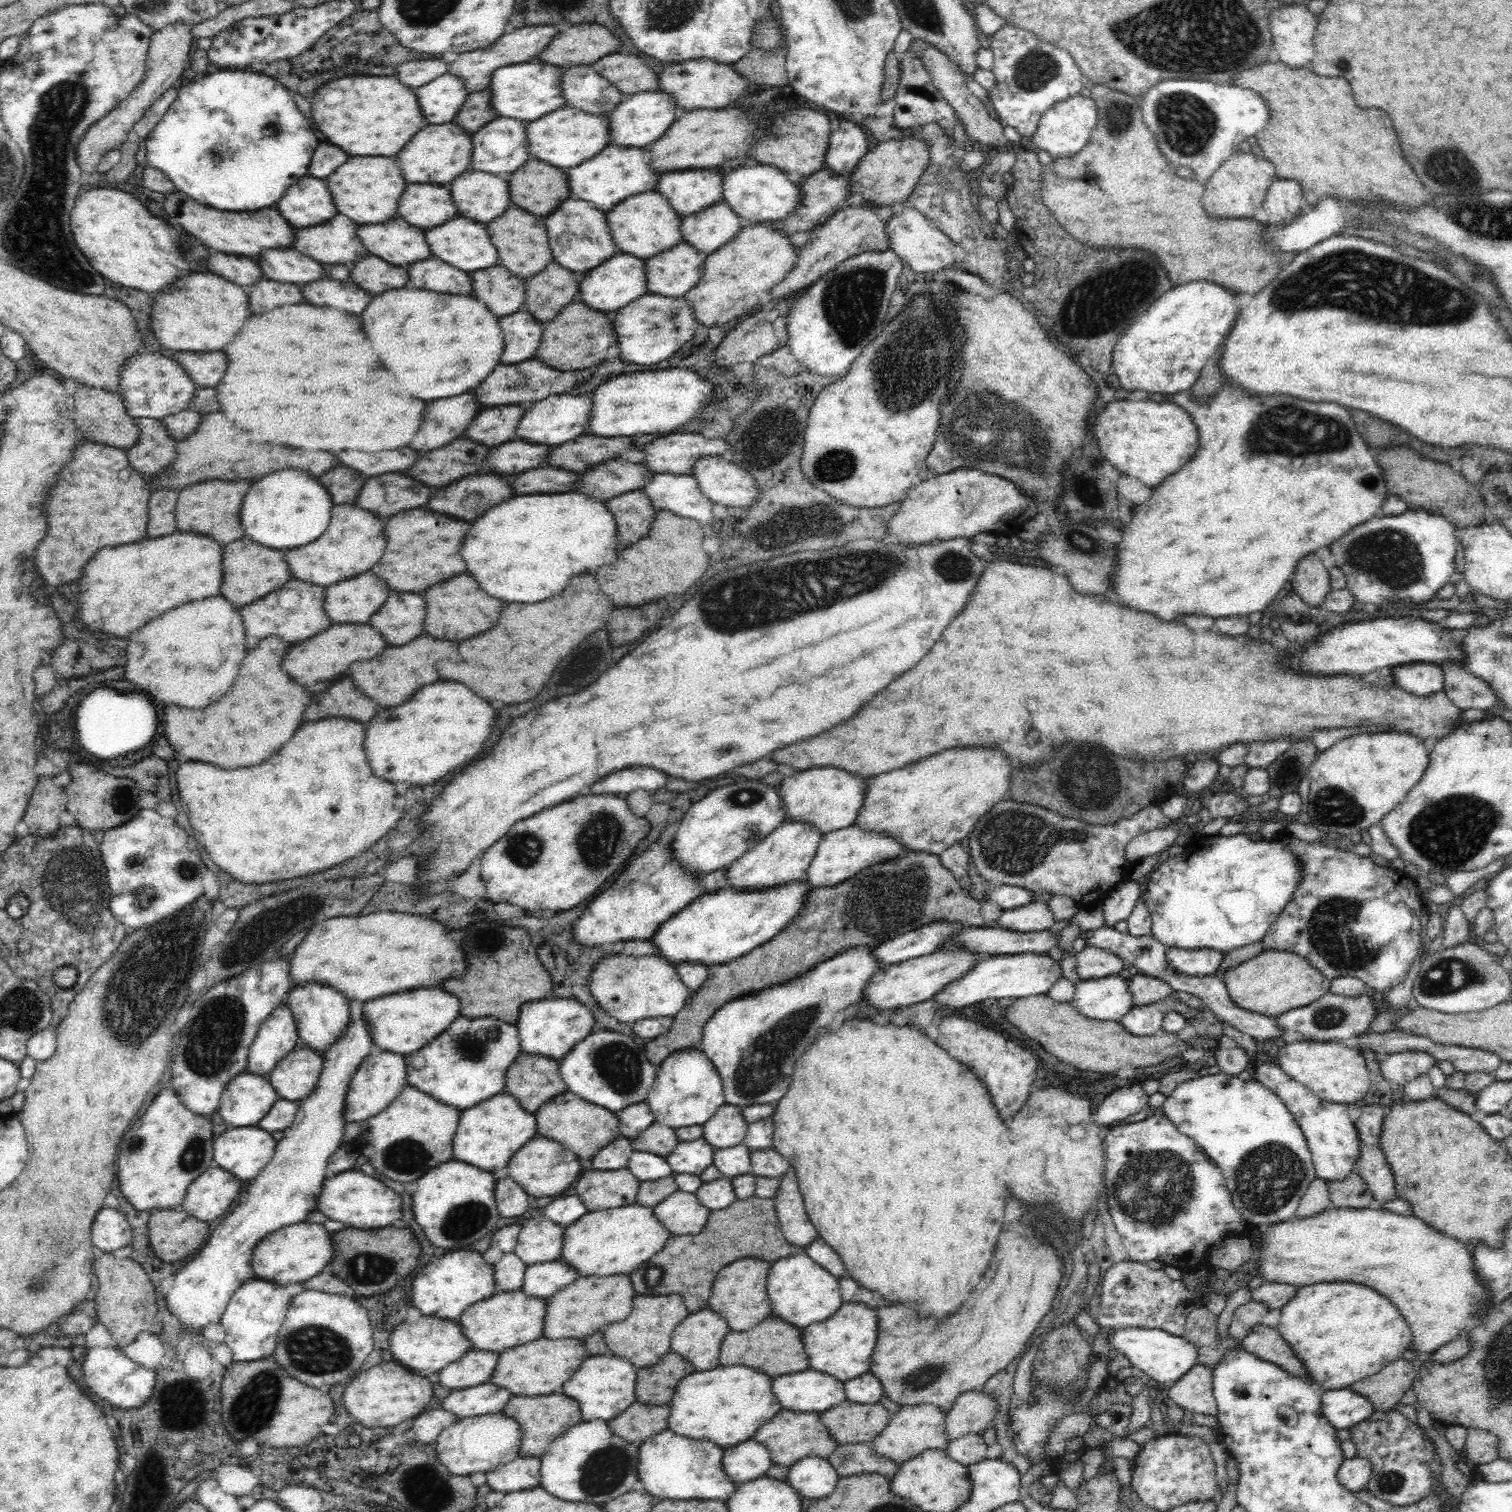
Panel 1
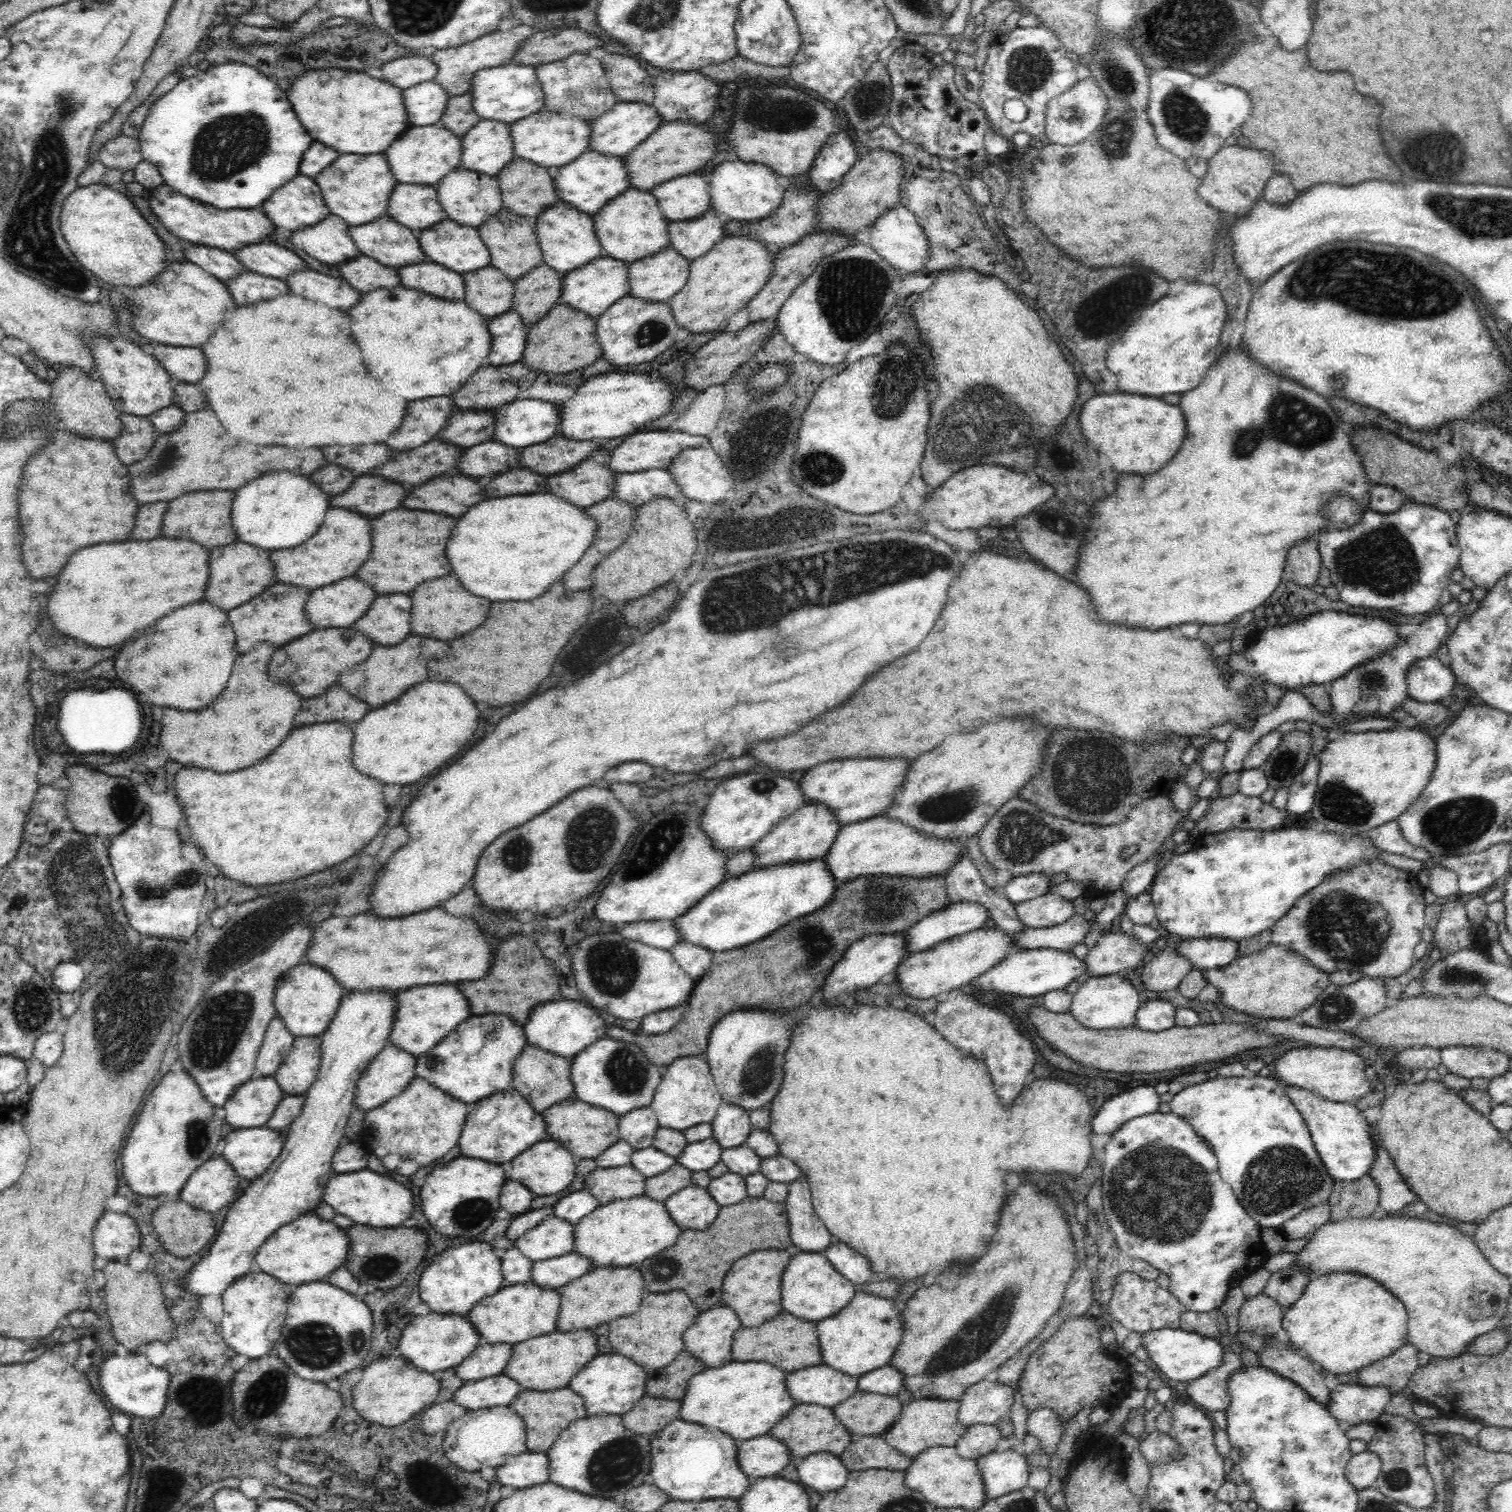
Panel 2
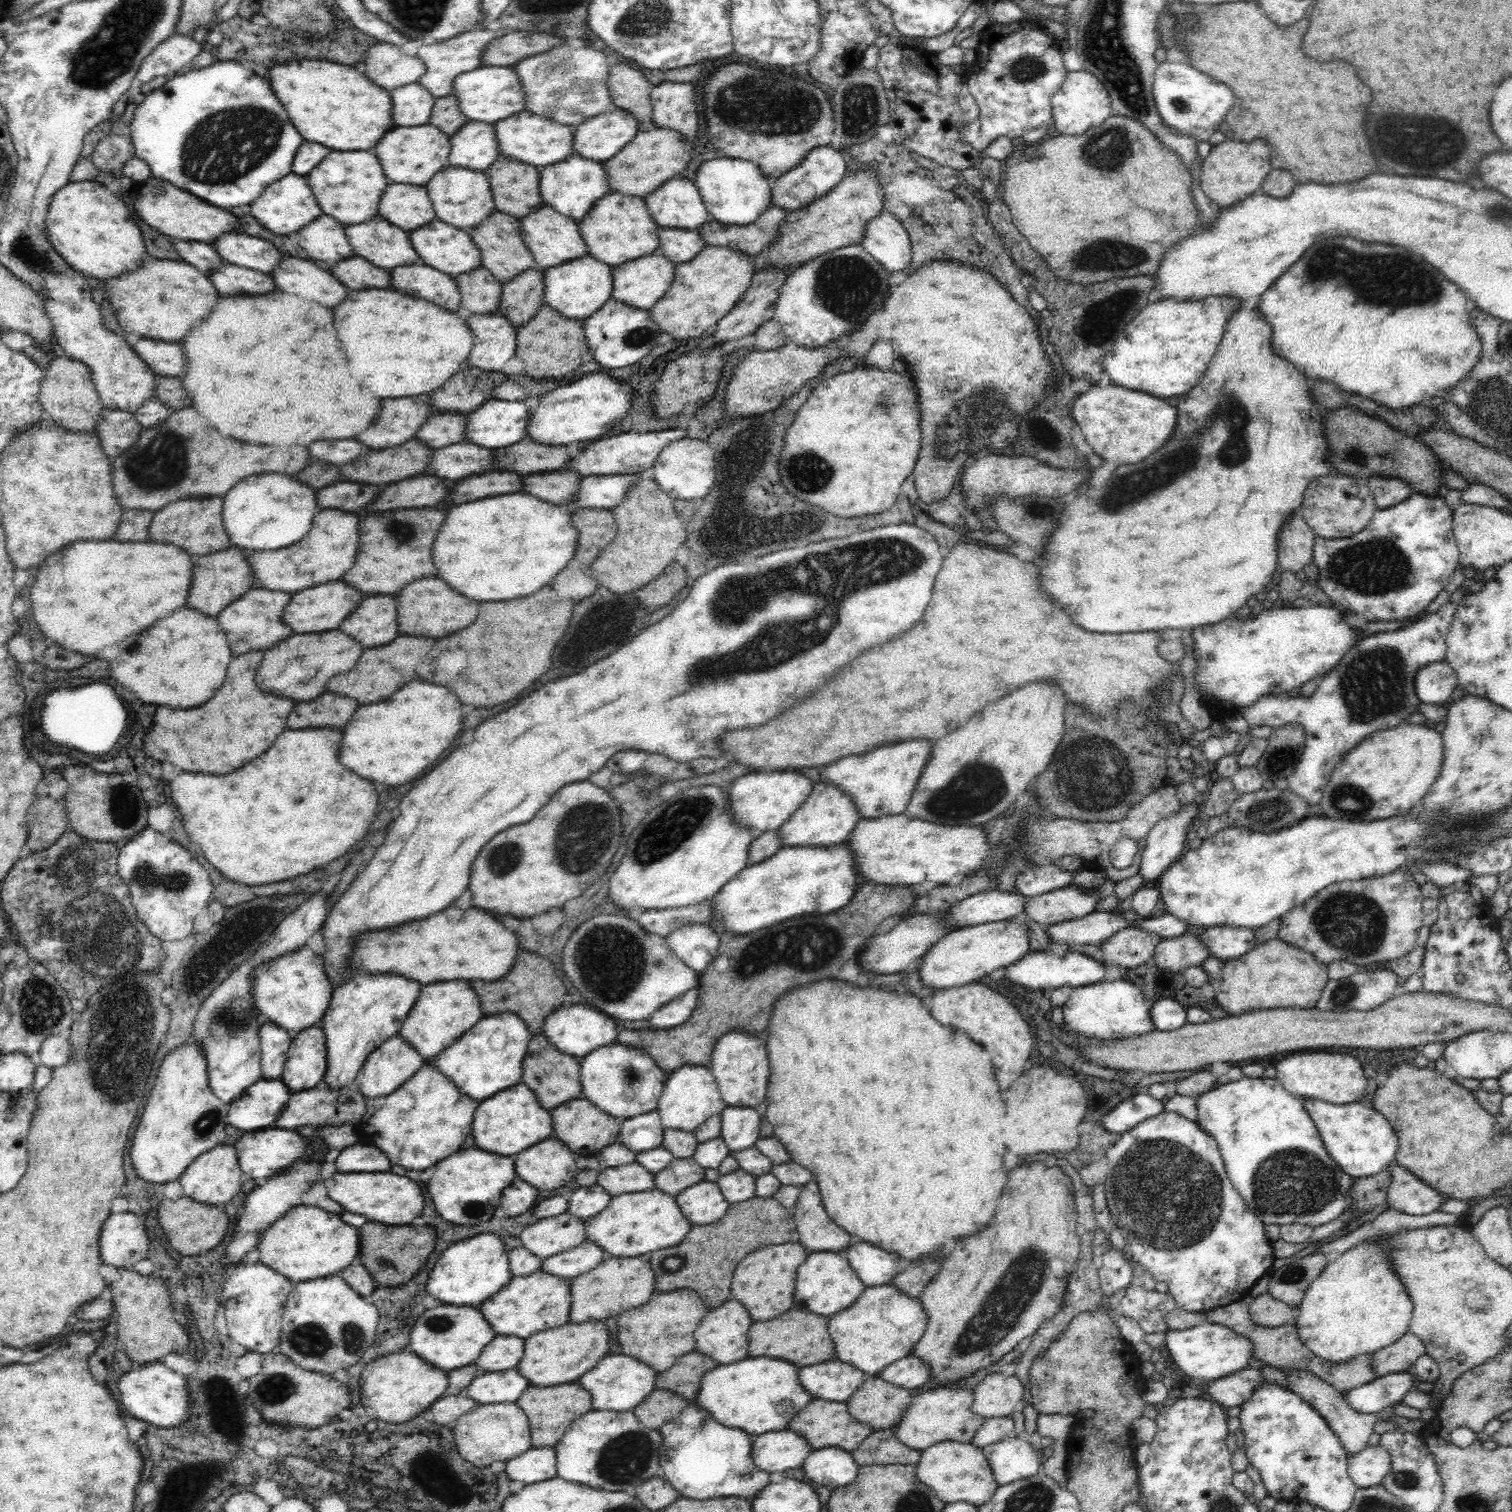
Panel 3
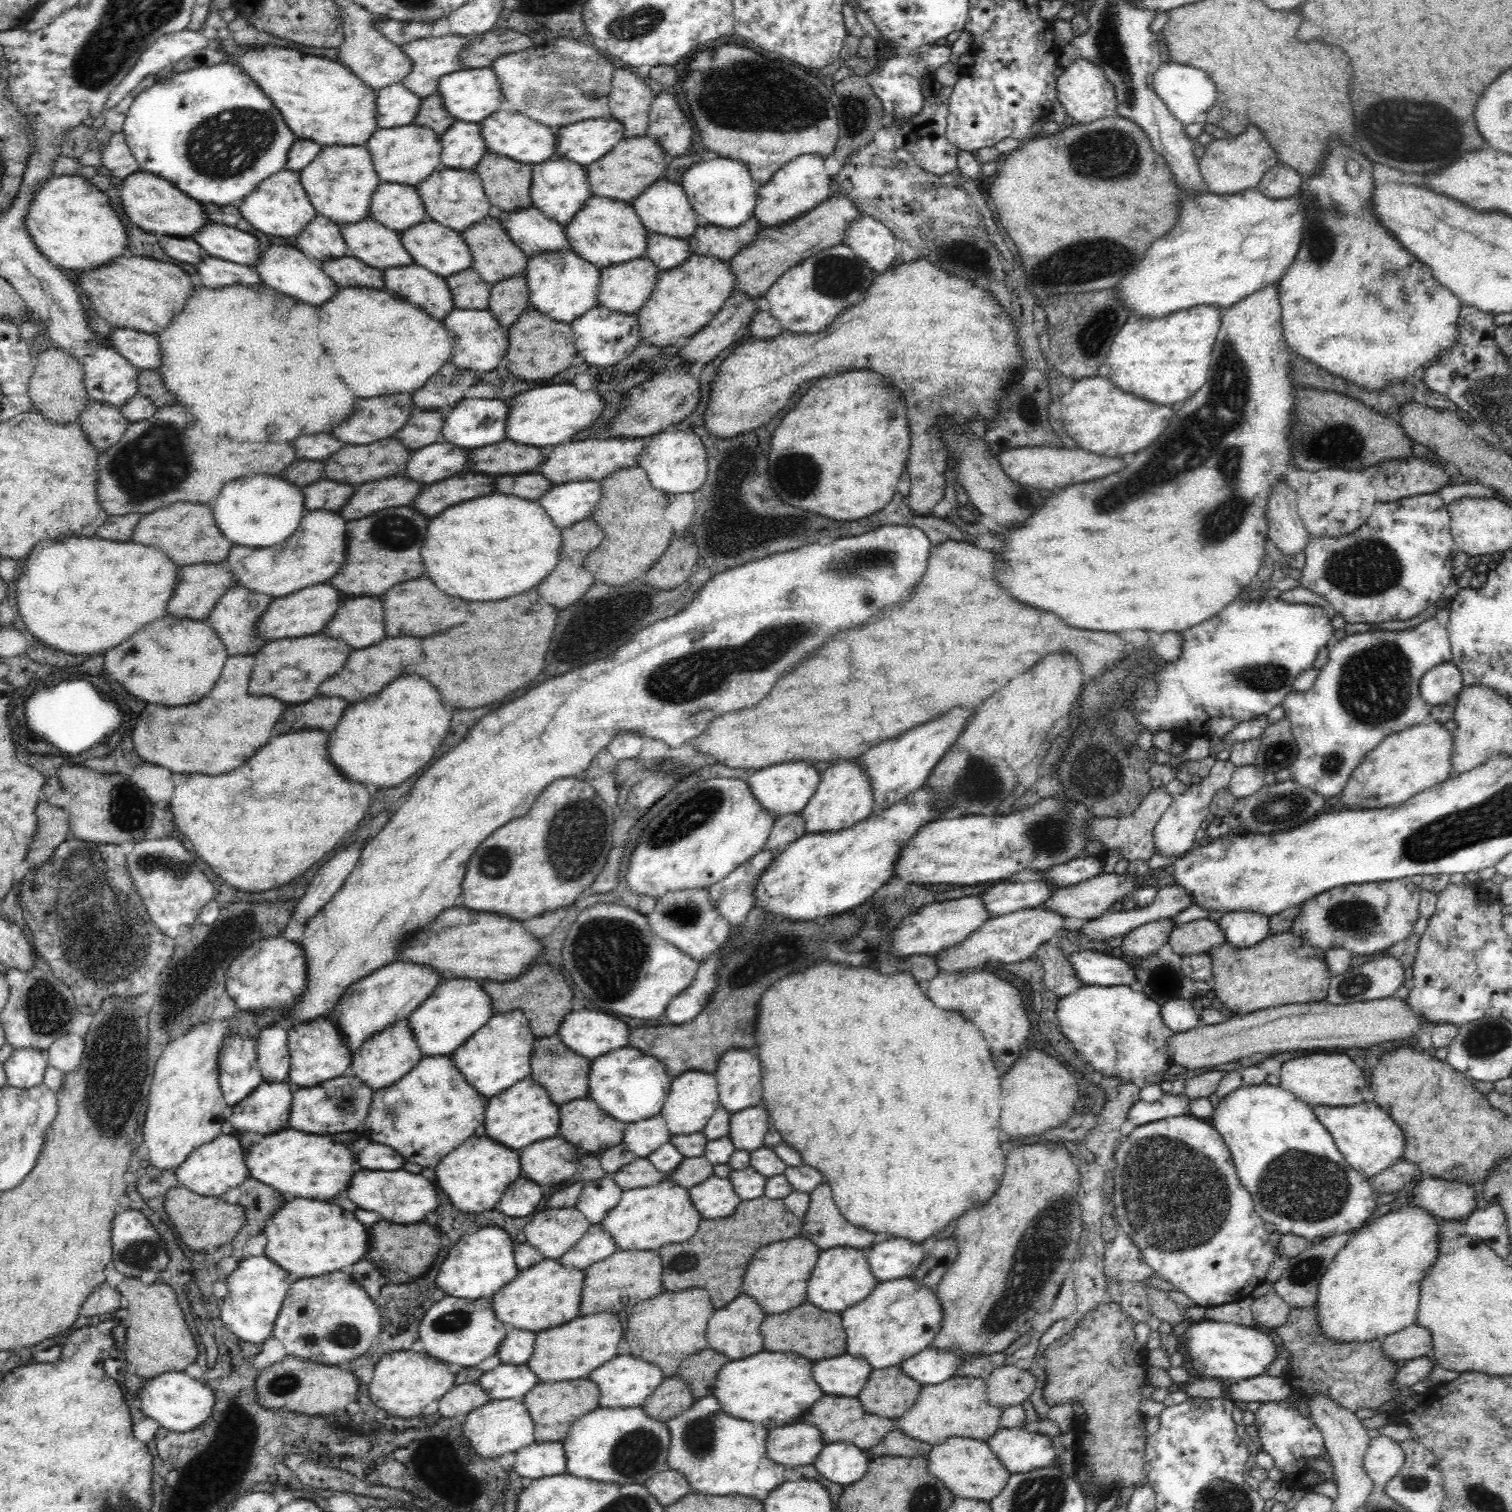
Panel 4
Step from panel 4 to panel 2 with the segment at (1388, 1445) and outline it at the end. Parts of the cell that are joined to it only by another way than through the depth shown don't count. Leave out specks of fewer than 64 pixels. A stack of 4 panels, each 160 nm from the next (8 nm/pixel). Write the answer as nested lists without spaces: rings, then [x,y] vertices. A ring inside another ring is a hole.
[[[1365,1450],[1351,1456],[1346,1465],[1345,1475],[1349,1484],[1356,1491],[1360,1491],[1374,1485],[1380,1470],[1380,1458]]]

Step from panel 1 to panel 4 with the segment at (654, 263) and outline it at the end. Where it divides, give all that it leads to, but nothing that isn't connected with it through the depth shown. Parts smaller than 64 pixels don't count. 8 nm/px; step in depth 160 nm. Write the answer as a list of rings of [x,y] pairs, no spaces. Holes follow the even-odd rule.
[[[647,255],[603,268],[597,290],[597,304],[608,306],[609,310],[624,314],[638,314],[656,288],[661,272],[662,270],[653,264]]]

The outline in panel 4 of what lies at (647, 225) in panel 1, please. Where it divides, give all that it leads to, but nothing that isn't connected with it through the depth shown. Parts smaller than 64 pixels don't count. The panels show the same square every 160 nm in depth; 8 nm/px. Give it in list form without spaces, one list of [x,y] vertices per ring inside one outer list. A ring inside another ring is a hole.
[[[592,195],[565,226],[571,250],[600,269],[619,265],[646,255],[649,231],[632,203]]]

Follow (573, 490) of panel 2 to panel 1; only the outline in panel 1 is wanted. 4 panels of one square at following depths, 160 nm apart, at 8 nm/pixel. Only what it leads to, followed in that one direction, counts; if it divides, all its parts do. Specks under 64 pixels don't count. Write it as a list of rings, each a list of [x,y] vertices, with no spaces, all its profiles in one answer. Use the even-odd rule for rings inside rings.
[[[622,458],[593,466],[581,473],[576,492],[596,500],[610,500],[630,491],[645,490],[645,484],[656,474],[643,462],[631,462]]]

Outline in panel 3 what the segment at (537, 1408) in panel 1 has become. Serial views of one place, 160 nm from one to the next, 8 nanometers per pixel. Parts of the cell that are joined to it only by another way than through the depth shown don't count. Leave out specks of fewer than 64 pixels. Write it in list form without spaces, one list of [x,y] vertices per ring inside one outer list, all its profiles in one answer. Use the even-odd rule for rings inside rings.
[[[578,1382],[547,1387],[529,1385],[515,1403],[528,1417],[534,1448],[556,1446],[572,1422],[592,1409],[590,1394]]]

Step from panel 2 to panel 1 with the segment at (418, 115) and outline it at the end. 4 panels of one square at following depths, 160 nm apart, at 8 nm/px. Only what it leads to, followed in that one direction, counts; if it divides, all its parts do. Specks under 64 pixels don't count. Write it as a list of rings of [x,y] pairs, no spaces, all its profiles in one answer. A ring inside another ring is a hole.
[[[450,73],[441,74],[414,92],[424,116],[429,124],[434,125],[453,122],[464,102],[470,98],[463,79]]]

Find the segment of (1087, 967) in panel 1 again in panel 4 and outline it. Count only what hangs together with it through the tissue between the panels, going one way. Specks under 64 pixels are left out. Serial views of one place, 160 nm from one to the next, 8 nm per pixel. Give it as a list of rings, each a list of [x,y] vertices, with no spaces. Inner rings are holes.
[[[1171,918],[1143,924],[1122,936],[1120,948],[1130,958],[1147,957],[1167,943],[1168,936],[1174,927]]]

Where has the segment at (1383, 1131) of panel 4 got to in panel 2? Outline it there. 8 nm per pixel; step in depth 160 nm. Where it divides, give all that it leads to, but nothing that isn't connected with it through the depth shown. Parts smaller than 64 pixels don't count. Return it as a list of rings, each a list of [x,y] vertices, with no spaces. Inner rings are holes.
[[[1285,1083],[1283,1086],[1284,1093],[1302,1115],[1318,1157],[1332,1180],[1350,1182],[1367,1175],[1374,1158],[1374,1141],[1369,1130],[1370,1124],[1360,1115],[1361,1110],[1356,1107],[1356,1103],[1332,1102],[1298,1086]]]

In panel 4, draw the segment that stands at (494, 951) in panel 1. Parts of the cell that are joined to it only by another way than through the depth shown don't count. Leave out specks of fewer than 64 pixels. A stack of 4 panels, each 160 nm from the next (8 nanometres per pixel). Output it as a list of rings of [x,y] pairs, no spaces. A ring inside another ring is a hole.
[[[544,962],[532,964],[528,970],[522,973],[520,978],[516,978],[512,982],[484,980],[482,988],[492,998],[492,1012],[494,1014],[502,1014],[502,1012],[508,1012],[508,1010],[520,1010],[530,1022],[529,1028],[535,1037],[556,1035],[560,1022],[572,1008],[570,1006],[570,1000],[572,1000],[570,986],[564,982],[562,974],[556,974]]]

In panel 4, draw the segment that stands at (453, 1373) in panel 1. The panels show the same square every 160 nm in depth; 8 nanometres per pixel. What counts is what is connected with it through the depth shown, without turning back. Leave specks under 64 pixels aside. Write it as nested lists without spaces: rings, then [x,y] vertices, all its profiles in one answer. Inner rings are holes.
[[[507,1328],[500,1340],[496,1354],[504,1365],[521,1365],[528,1362],[533,1352],[534,1333],[528,1330]]]

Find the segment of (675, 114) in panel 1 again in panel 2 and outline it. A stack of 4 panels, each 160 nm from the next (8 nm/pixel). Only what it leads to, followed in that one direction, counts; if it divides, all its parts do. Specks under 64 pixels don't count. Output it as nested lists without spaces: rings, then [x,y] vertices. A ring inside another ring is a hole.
[[[618,102],[612,110],[601,114],[591,122],[592,134],[589,150],[600,154],[623,157],[641,145],[662,124],[654,104],[642,102]]]

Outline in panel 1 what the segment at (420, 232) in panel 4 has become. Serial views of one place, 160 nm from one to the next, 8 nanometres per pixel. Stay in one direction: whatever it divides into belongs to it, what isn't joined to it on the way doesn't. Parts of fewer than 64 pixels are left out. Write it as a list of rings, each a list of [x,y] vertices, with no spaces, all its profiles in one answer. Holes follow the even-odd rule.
[[[456,218],[456,220],[442,224],[442,226],[436,226],[426,232],[426,238],[428,238],[428,244],[430,244],[434,256],[442,258],[444,262],[448,262],[464,272],[484,270],[488,266],[498,264],[498,252],[496,252],[486,228],[484,228],[484,224],[472,222],[470,218]]]

